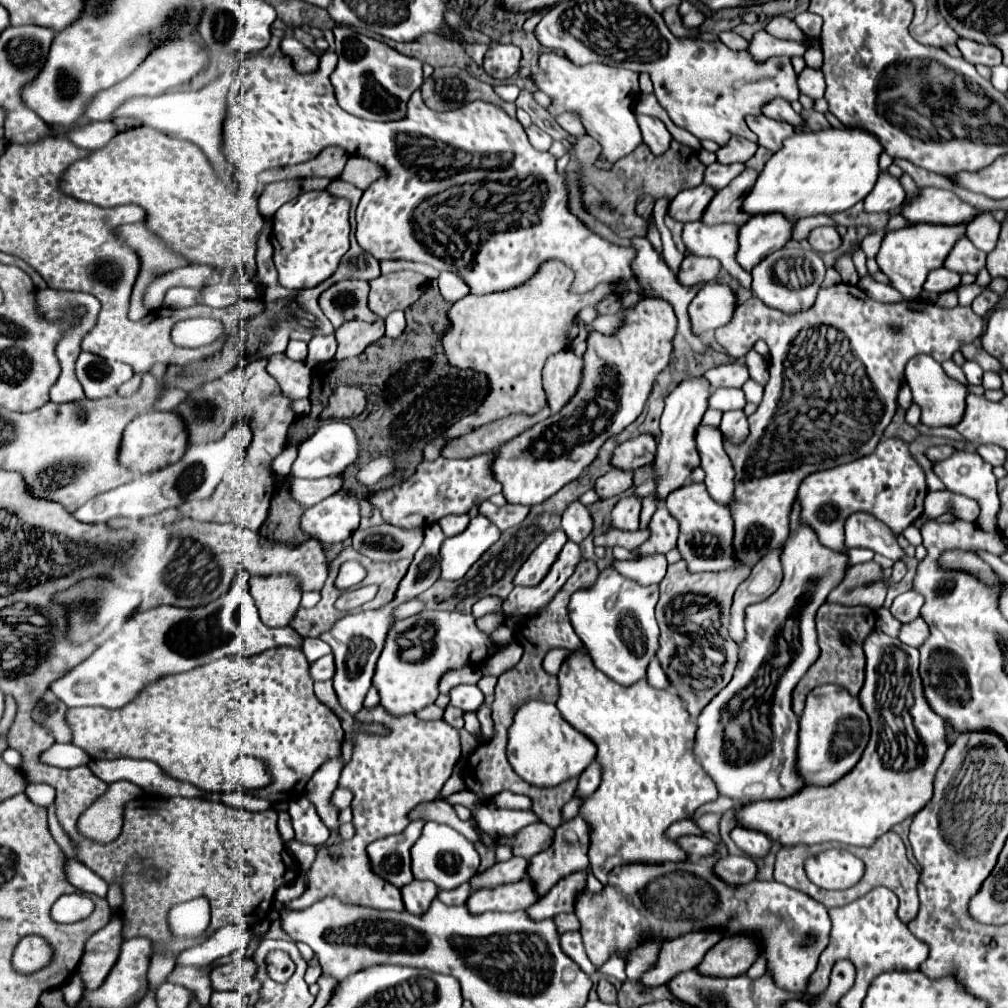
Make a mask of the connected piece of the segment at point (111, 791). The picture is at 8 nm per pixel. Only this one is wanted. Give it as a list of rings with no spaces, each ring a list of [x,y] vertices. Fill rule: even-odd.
[[[115,781],[109,783],[107,793],[99,797],[83,813],[77,822],[79,833],[91,841],[107,843],[119,837],[123,809],[129,801],[133,801],[144,794],[143,790],[129,781]]]

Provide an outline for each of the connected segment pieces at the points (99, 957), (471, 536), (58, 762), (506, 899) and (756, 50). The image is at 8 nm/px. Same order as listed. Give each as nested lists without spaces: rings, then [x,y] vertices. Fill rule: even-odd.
[[[111,919],[103,929],[85,941],[77,975],[83,979],[87,989],[97,989],[103,983],[119,955],[121,943],[121,919]],[[87,947],[91,949],[87,951]]]
[[[477,515],[469,527],[443,541],[441,549],[441,577],[447,581],[461,579],[469,567],[499,539],[499,529],[487,519]]]
[[[55,743],[51,749],[47,749],[47,753],[43,753],[43,763],[53,765],[53,767],[63,767],[63,769],[71,769],[71,767],[79,767],[79,765],[87,765],[91,761],[91,757],[77,745],[73,743]]]
[[[529,877],[517,881],[517,883],[507,883],[499,885],[493,889],[477,889],[471,893],[467,899],[467,909],[471,913],[485,913],[485,911],[523,911],[529,905],[537,901],[537,895],[533,891],[533,883]],[[521,899],[521,907],[519,907]]]
[[[765,29],[757,31],[753,35],[753,39],[749,41],[747,51],[751,53],[751,57],[755,57],[755,61],[763,63],[767,59],[771,59],[771,55],[787,55],[787,57],[797,57],[805,53],[805,45],[799,45],[795,41],[783,41],[777,39],[773,35],[769,35]]]

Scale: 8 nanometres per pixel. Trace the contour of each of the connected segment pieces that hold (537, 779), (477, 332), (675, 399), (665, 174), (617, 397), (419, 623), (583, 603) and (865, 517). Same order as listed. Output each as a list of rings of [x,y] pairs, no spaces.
[[[529,701],[513,719],[507,741],[507,757],[511,767],[525,781],[539,787],[553,787],[571,777],[579,777],[583,769],[595,759],[595,745],[589,737],[571,727],[553,703]]]
[[[547,261],[541,265],[539,273],[517,289],[491,295],[467,295],[459,299],[449,311],[449,327],[443,331],[441,347],[447,363],[459,369],[473,369],[487,375],[489,393],[481,401],[469,419],[463,419],[447,429],[447,443],[475,431],[481,425],[499,421],[515,413],[535,415],[547,401],[541,387],[541,369],[545,359],[557,349],[567,347],[567,329],[575,313],[587,305],[595,305],[611,287],[599,285],[591,293],[575,295],[569,291],[573,281],[573,271],[561,261]]]
[[[703,375],[699,377],[685,377],[665,399],[665,411],[661,415],[661,439],[657,447],[655,457],[655,479],[657,479],[657,493],[659,497],[667,497],[671,491],[675,491],[679,485],[685,485],[689,481],[689,473],[693,467],[699,465],[699,453],[695,449],[695,429],[701,423],[707,401],[709,401],[709,387],[707,379]]]
[[[585,135],[573,145],[573,155],[579,163],[579,185],[581,185],[581,199],[587,213],[591,213],[597,221],[609,225],[619,237],[633,237],[633,235],[647,235],[647,221],[641,219],[633,209],[641,195],[651,195],[653,199],[659,199],[663,195],[675,197],[683,189],[691,189],[703,183],[703,171],[705,165],[697,159],[697,153],[689,149],[687,145],[681,145],[677,141],[671,143],[669,151],[663,155],[653,155],[647,145],[639,145],[631,155],[619,159],[613,163],[609,171],[599,169],[595,165],[595,159],[599,155],[601,147],[599,143]]]
[[[641,297],[633,307],[623,307],[619,311],[621,327],[613,335],[603,335],[599,331],[591,331],[587,337],[587,349],[583,353],[583,379],[575,397],[555,415],[535,423],[531,429],[525,429],[515,439],[503,443],[495,451],[495,459],[491,463],[493,477],[503,485],[503,495],[507,503],[515,505],[537,505],[547,497],[557,493],[563,485],[575,481],[581,471],[595,459],[601,445],[621,433],[627,425],[631,425],[643,411],[643,405],[651,393],[651,385],[655,377],[667,367],[671,357],[671,339],[677,329],[677,317],[673,307],[665,299],[657,297]]]
[[[425,609],[415,617],[395,621],[391,625],[383,653],[379,655],[375,667],[373,687],[381,697],[381,705],[393,717],[411,715],[437,699],[437,683],[447,669],[481,665],[481,661],[495,651],[497,645],[491,641],[491,637],[477,631],[473,615]]]
[[[615,569],[599,571],[591,589],[577,589],[569,601],[569,617],[575,633],[583,641],[597,669],[619,685],[633,685],[643,679],[651,657],[659,649],[659,625],[655,605],[659,601],[659,585],[639,585],[621,577]]]
[[[851,513],[845,521],[845,547],[865,547],[891,561],[903,557],[901,547],[897,545],[897,537],[893,531],[871,517],[869,513]]]

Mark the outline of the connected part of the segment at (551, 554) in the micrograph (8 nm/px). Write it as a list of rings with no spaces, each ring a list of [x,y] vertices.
[[[555,529],[555,533],[549,533],[543,543],[539,543],[535,553],[531,553],[531,557],[527,557],[527,561],[521,565],[519,573],[515,575],[515,585],[537,585],[547,575],[565,541],[567,535],[563,529]]]

